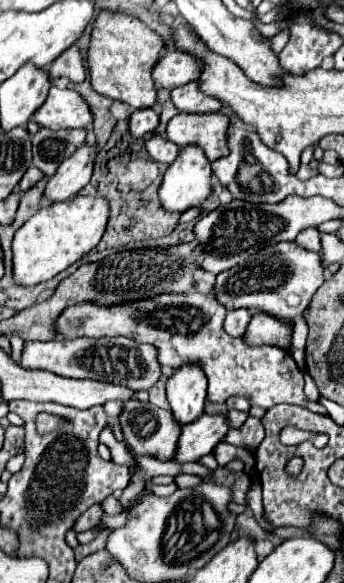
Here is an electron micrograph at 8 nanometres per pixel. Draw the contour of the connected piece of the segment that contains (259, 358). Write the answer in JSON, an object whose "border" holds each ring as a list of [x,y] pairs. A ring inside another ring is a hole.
{"border":[[[194,292],[194,294],[158,294],[154,298],[142,298],[134,302],[122,302],[114,306],[102,306],[96,302],[80,302],[74,306],[68,306],[62,310],[62,314],[54,322],[54,332],[58,338],[102,338],[102,336],[126,336],[134,338],[136,342],[144,344],[154,344],[158,348],[158,362],[164,366],[172,368],[182,368],[188,364],[196,364],[202,368],[202,372],[208,378],[208,402],[214,404],[224,404],[228,396],[244,396],[250,400],[250,406],[260,406],[260,408],[270,408],[274,404],[298,404],[304,408],[312,408],[316,412],[326,410],[320,404],[308,404],[304,398],[304,376],[298,370],[296,360],[292,354],[284,348],[276,346],[258,346],[250,348],[244,342],[238,342],[238,338],[226,334],[222,328],[224,322],[224,306],[220,306],[216,300]]]}

